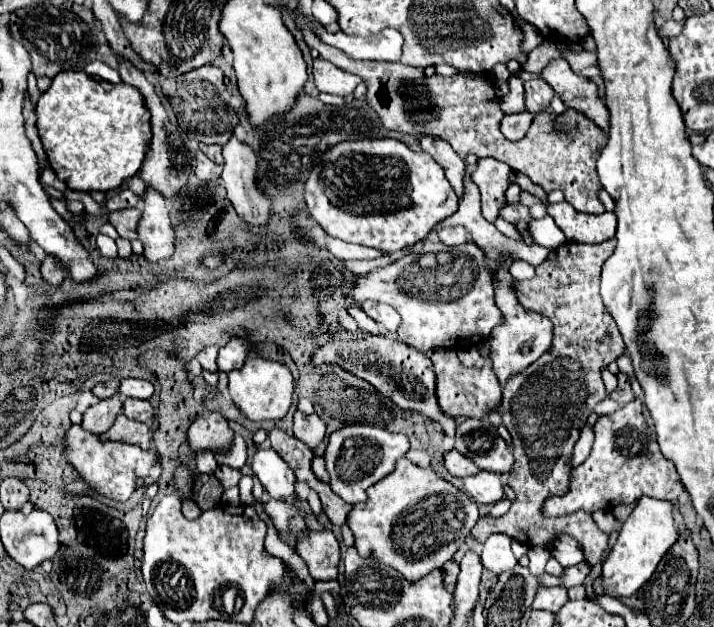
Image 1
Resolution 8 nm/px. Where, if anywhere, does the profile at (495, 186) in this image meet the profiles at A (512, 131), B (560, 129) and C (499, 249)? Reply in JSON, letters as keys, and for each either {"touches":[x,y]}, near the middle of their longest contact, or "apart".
{"A":"apart","B":{"touches":[498,160]},"C":{"touches":[480,199]}}

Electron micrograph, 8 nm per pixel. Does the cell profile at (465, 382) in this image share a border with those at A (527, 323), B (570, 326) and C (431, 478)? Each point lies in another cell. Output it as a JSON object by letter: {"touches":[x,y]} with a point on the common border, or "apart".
{"A":{"touches":[495,373]},"B":{"touches":[502,397]},"C":"apart"}

